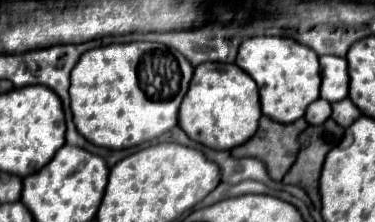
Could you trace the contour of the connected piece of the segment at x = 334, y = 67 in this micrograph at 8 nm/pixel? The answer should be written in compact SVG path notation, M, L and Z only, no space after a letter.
M321 56L323 64L323 80L321 80L321 98L327 102L339 102L347 96L349 90L349 74L347 60L339 56Z

